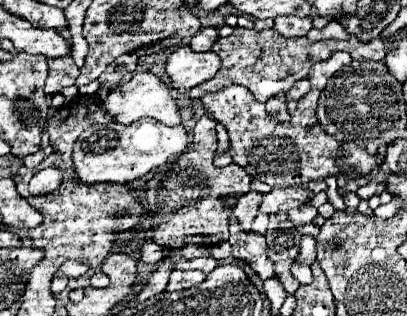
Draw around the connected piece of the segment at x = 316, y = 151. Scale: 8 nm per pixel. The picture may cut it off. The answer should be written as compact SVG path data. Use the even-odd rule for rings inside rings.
M335 52L329 60L319 62L311 68L311 90L299 100L295 112L291 114L289 122L275 122L267 116L265 104L257 102L255 96L243 86L229 86L227 90L219 90L215 94L205 94L201 98L205 112L223 124L229 132L231 140L231 158L233 164L245 168L251 178L257 178L269 186L287 188L287 186L305 186L309 182L321 182L327 176L339 176L353 172L355 176L367 176L375 168L383 164L377 154L369 154L365 148L357 146L355 142L339 142L333 136L327 136L321 128L315 110L321 90L325 88L327 80L343 66L351 64L351 56L347 52ZM341 158L345 166L337 162Z

